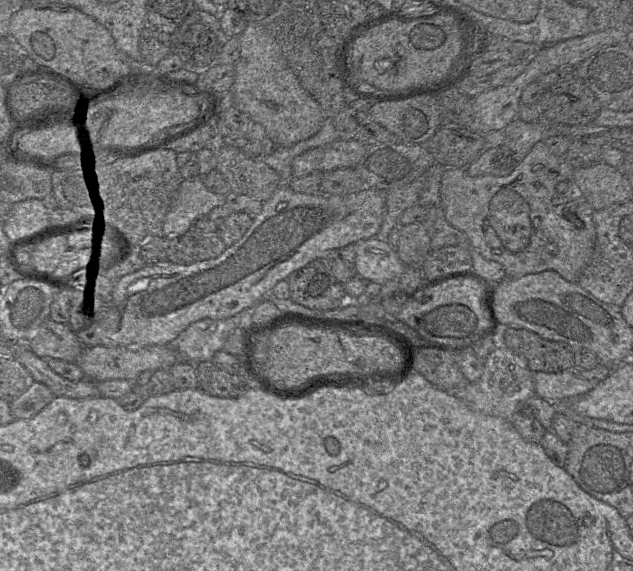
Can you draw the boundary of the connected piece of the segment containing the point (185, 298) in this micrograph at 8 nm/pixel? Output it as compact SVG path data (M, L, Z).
M285 183L278 187L273 195L267 201L263 202L261 211L253 216L252 224L243 237L235 242L233 245L226 248L226 250L218 257L213 259L206 259L195 262L190 265L146 265L142 269L125 275L118 279L115 284L113 292L113 307L106 312L105 317L101 322L87 326L79 331L78 337L85 344L85 346L107 346L107 347L145 347L145 346L166 346L172 343L183 331L185 331L191 324L203 319L226 319L246 309L256 305L260 300L265 298L275 285L285 280L292 272L295 272L305 266L308 266L312 261L326 255L328 252L337 250L347 246L348 244L355 244L356 242L367 240L376 237L380 231L383 216L385 213L385 192L365 188L357 193L347 195L329 195L323 193L297 193L293 191Z

